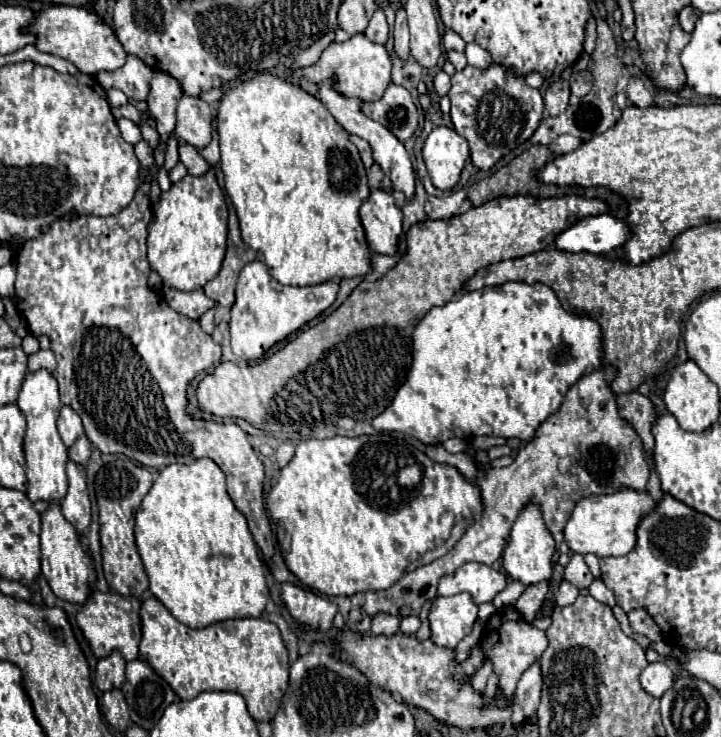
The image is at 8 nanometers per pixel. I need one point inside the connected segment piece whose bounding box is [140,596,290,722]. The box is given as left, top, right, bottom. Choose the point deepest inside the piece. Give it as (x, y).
(246, 655)

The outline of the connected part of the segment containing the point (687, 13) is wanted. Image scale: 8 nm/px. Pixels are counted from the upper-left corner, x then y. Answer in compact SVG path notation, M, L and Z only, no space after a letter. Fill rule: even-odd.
M686 6L686 8L682 8L682 10L680 10L680 14L678 14L678 22L680 22L680 28L682 28L684 32L692 32L692 28L694 28L694 22L696 22L694 8L692 8L692 6Z

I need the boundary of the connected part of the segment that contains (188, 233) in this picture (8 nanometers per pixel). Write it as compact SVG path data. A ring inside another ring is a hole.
M210 168L204 176L186 174L180 182L172 184L168 192L160 194L160 200L152 206L152 220L148 222L148 262L164 282L164 286L190 292L202 288L220 272L220 264L226 252L226 230L228 226L228 208L224 204L224 194L216 182L214 170Z

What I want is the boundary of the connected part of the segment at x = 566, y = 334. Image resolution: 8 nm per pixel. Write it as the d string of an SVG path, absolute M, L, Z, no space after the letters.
M504 282L500 286L486 286L482 290L462 292L460 298L454 298L454 300L446 302L444 306L434 306L416 326L412 348L414 348L414 362L410 366L406 382L396 392L392 404L378 418L374 418L370 424L376 430L402 432L402 434L414 436L422 444L442 444L448 438L468 440L468 438L476 438L476 436L504 436L504 438L518 438L522 442L528 442L528 440L536 438L536 428L540 428L540 424L560 408L568 388L574 386L584 376L584 372L592 374L594 370L598 370L602 366L602 360L600 360L602 358L602 330L600 330L600 324L590 316L578 316L578 314L572 314L572 312L564 310L556 292L548 284L540 284L540 282L536 282L536 284Z

